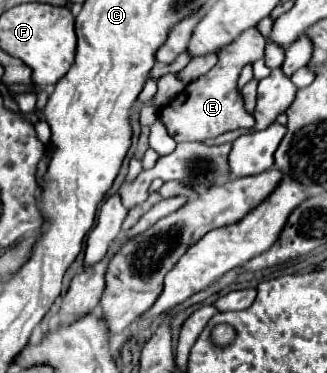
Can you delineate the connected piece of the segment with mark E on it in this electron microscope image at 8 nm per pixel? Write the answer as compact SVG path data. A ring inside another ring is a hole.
M250 28L236 42L222 48L222 52L218 54L218 64L208 74L200 76L196 82L190 82L168 106L160 110L158 118L162 120L168 134L176 142L194 142L194 140L216 138L220 134L226 134L238 128L252 130L256 120L244 108L244 100L238 94L238 78L246 64L264 56L264 46L266 46L266 40L260 34L260 30Z

